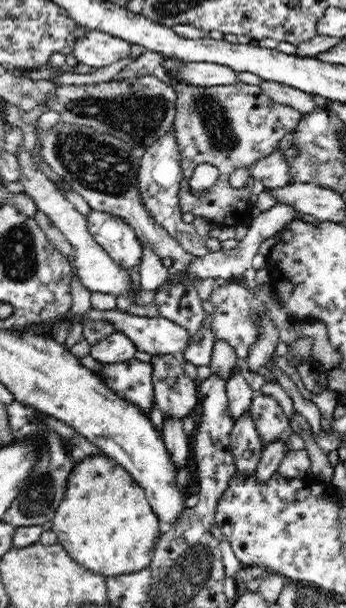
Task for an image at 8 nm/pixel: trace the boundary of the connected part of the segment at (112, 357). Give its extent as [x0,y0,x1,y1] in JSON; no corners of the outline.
[89,331,136,363]

